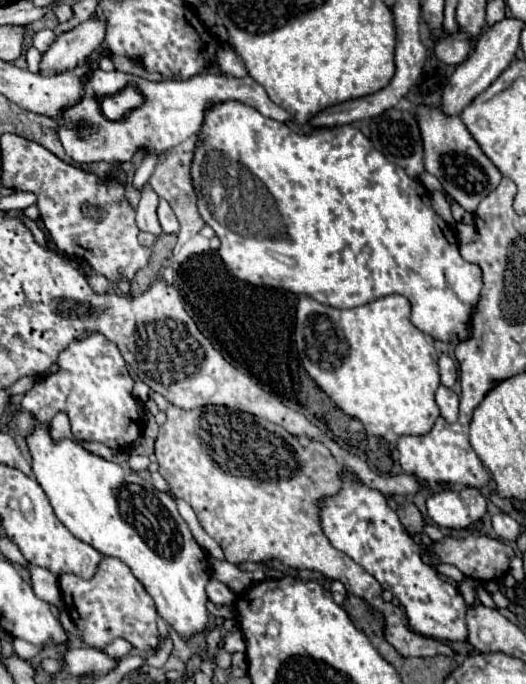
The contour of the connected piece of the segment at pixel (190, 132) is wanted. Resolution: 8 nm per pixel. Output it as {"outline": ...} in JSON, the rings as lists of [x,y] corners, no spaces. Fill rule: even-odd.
{"outline":[[[93,70],[85,84],[83,100],[77,106],[71,106],[69,110],[65,110],[65,114],[57,120],[61,126],[59,138],[61,138],[61,144],[65,146],[65,152],[79,164],[99,162],[99,160],[121,164],[121,162],[129,162],[137,150],[145,150],[145,152],[155,150],[155,152],[163,154],[167,150],[181,146],[185,140],[195,138],[205,122],[205,112],[209,108],[229,102],[229,100],[249,104],[249,106],[257,108],[263,116],[279,120],[279,122],[291,120],[291,116],[285,110],[281,110],[281,106],[277,106],[267,96],[263,86],[259,82],[255,82],[251,76],[235,78],[235,76],[227,76],[219,70],[211,70],[211,72],[203,72],[203,74],[197,74],[187,80],[167,80],[165,78],[161,82],[149,82],[139,76],[123,74],[117,70],[113,70],[113,72]],[[131,82],[137,84],[139,92],[145,96],[145,102],[139,108],[131,110],[121,122],[107,120],[101,114],[99,100],[103,96],[121,92]]]}

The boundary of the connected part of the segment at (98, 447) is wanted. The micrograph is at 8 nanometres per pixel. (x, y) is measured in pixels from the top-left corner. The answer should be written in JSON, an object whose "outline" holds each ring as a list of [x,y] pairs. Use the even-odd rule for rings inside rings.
{"outline":[[[83,444],[83,448],[91,454],[97,454],[101,458],[105,458],[105,460],[111,460],[111,456],[113,456],[111,452],[115,452],[115,450],[109,450],[105,444]]]}

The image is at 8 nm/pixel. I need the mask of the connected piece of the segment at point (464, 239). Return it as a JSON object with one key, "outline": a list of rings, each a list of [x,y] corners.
{"outline":[[[457,224],[457,238],[461,244],[469,244],[469,242],[475,242],[477,240],[477,230],[474,225]]]}

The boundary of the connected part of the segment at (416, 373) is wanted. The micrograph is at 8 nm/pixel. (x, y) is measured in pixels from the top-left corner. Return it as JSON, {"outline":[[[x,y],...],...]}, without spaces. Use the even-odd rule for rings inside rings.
{"outline":[[[391,294],[351,310],[337,310],[323,306],[309,296],[301,296],[297,302],[297,334],[305,334],[305,350],[299,360],[307,374],[317,386],[337,404],[341,410],[363,422],[369,436],[385,436],[389,430],[395,434],[427,434],[437,416],[439,406],[435,404],[435,390],[439,388],[437,352],[421,330],[411,320],[411,304],[405,296]]]}

